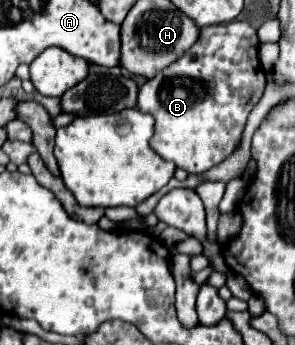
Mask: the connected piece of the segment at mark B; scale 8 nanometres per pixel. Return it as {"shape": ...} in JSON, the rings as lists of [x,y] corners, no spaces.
{"shape":[[[240,20],[200,28],[200,38],[196,40],[196,44],[188,52],[184,52],[180,60],[158,72],[140,88],[138,108],[156,118],[154,136],[150,144],[164,160],[172,160],[178,168],[184,168],[188,174],[202,174],[226,160],[234,152],[244,132],[248,114],[262,98],[266,86],[256,46],[256,30]]]}

